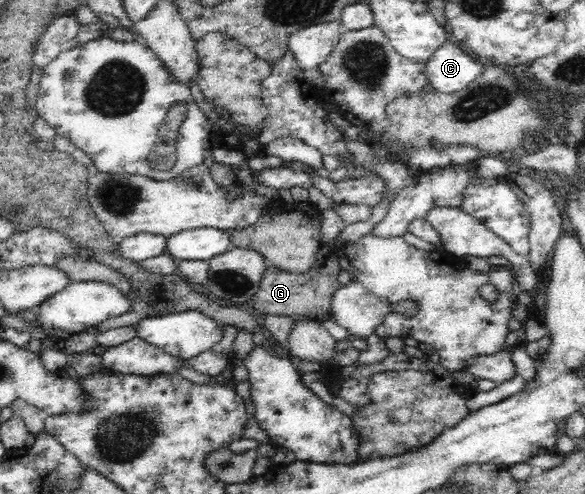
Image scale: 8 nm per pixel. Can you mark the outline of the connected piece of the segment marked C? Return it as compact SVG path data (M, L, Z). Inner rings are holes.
M447 41L430 55L426 73L433 90L454 92L468 86L483 68L484 64L464 52L462 46Z

